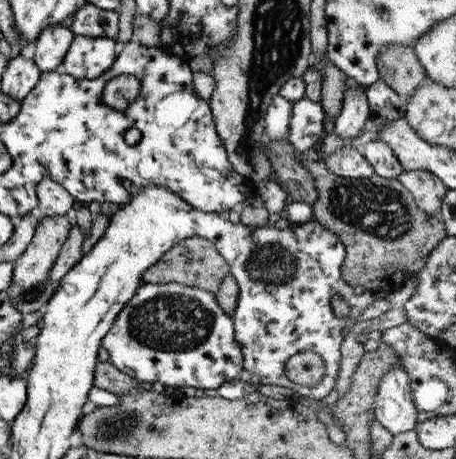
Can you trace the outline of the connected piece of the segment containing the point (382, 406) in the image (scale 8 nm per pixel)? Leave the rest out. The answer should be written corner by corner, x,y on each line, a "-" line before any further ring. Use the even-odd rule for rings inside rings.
401,362
390,368
378,386
375,420
386,430
396,435
414,430
417,425
417,412
410,389
410,378

